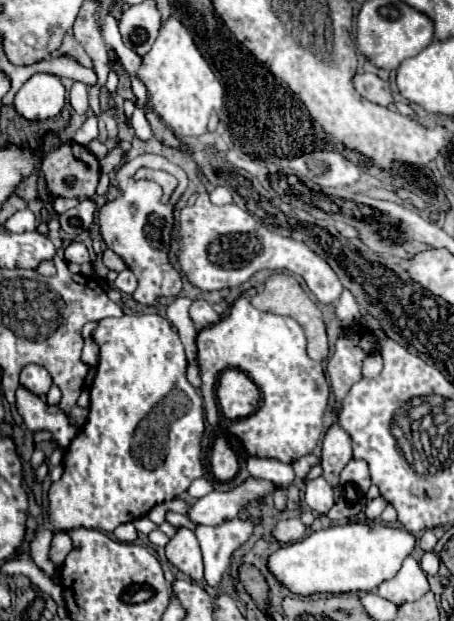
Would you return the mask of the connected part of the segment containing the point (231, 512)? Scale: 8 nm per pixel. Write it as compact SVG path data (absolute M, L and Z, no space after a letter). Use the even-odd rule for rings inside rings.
M249 478L233 490L213 490L207 496L195 500L189 508L187 518L203 526L219 526L221 522L237 518L239 510L255 504L259 498L273 494L273 484L259 478Z

